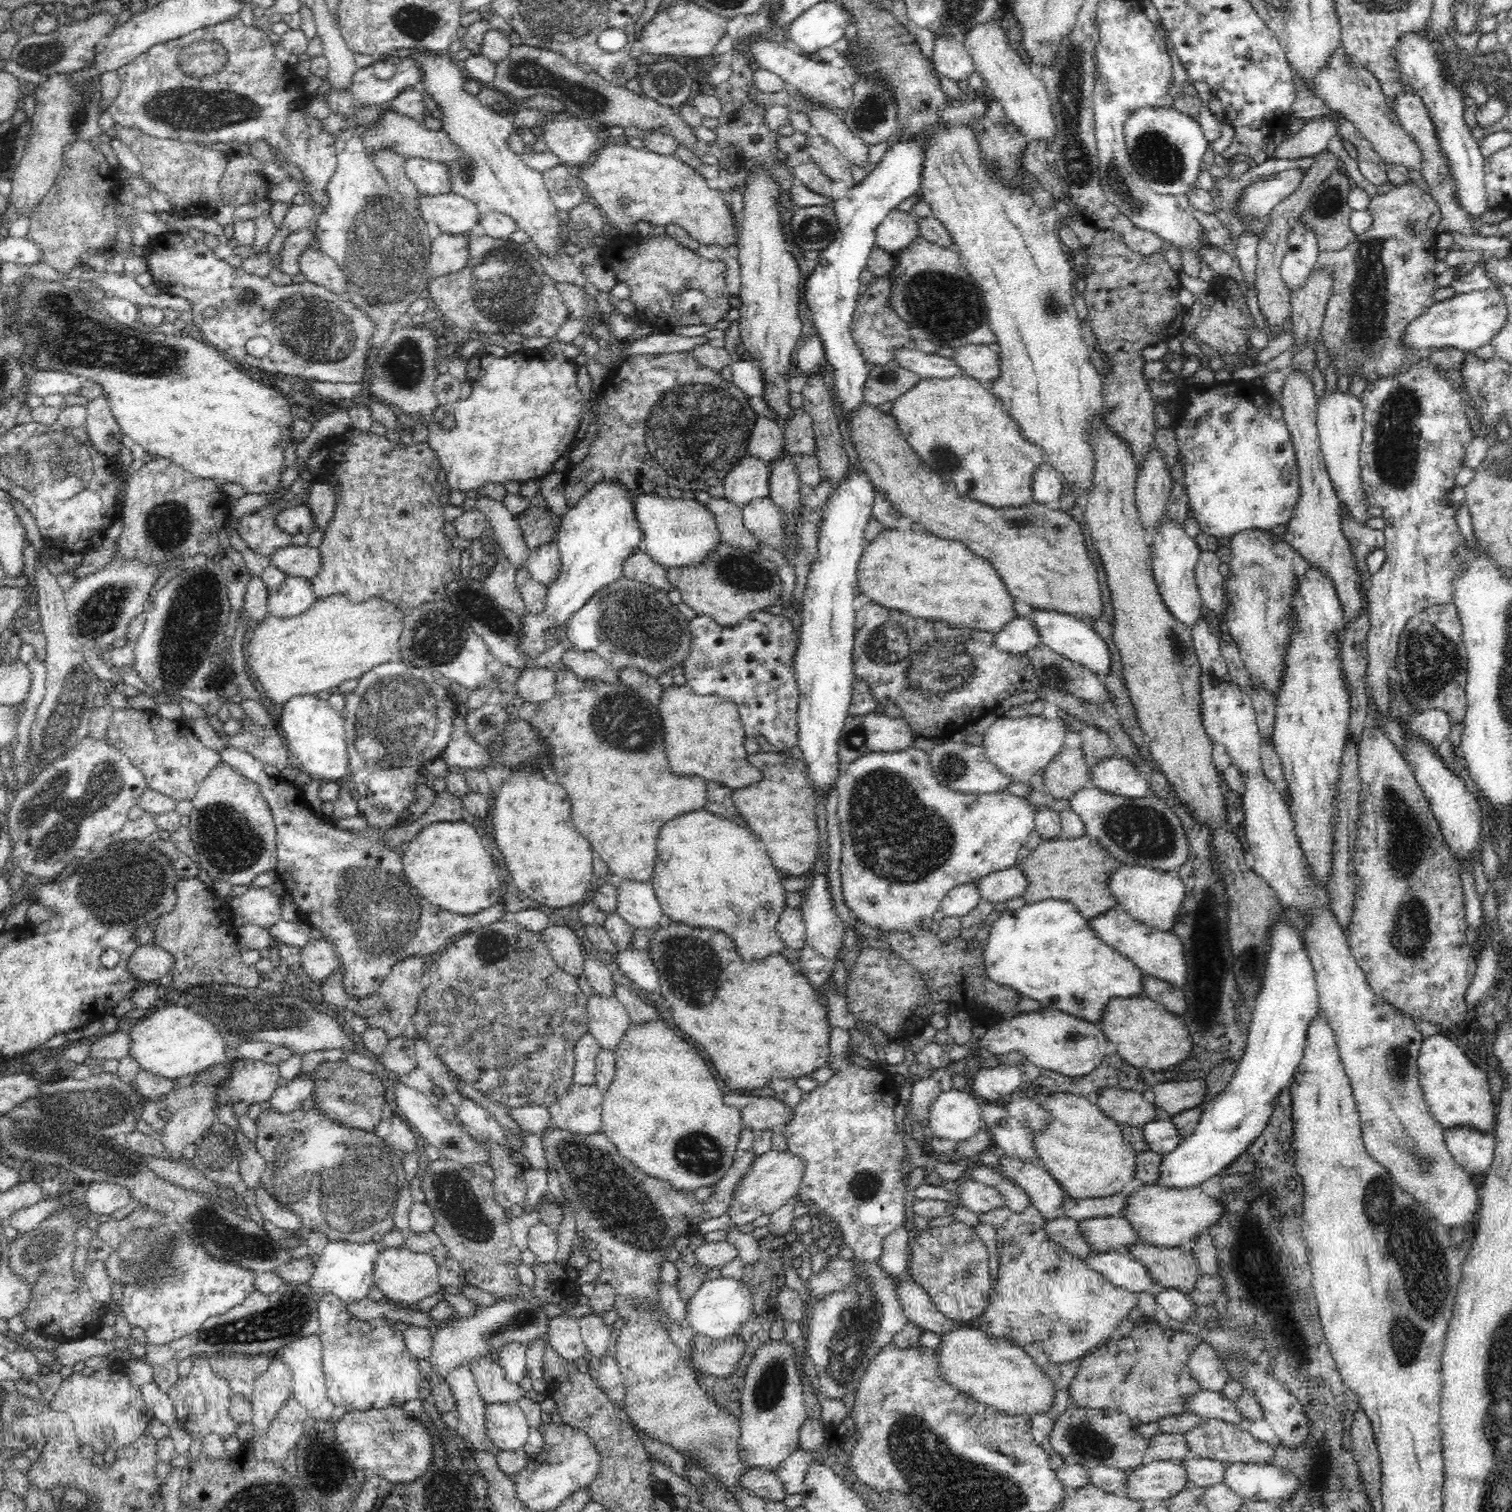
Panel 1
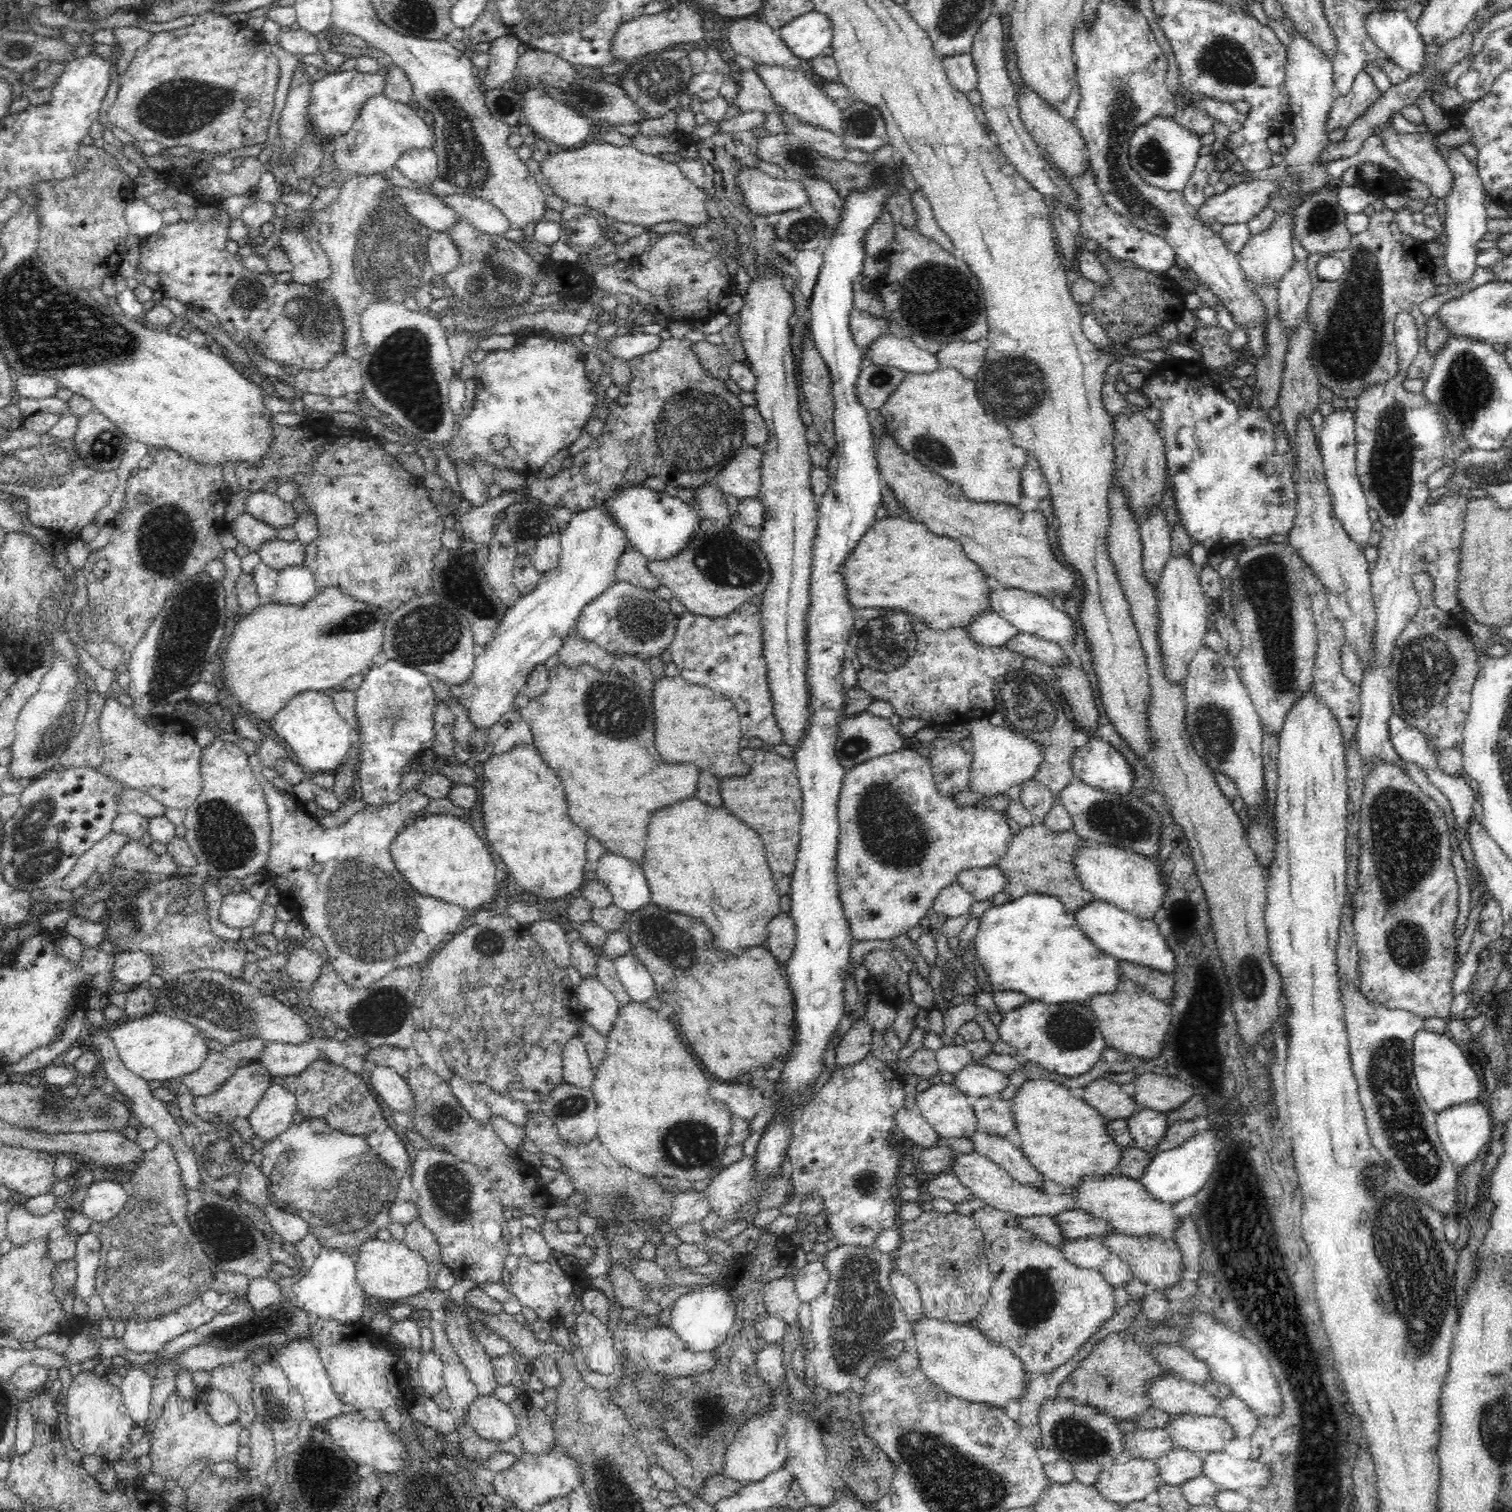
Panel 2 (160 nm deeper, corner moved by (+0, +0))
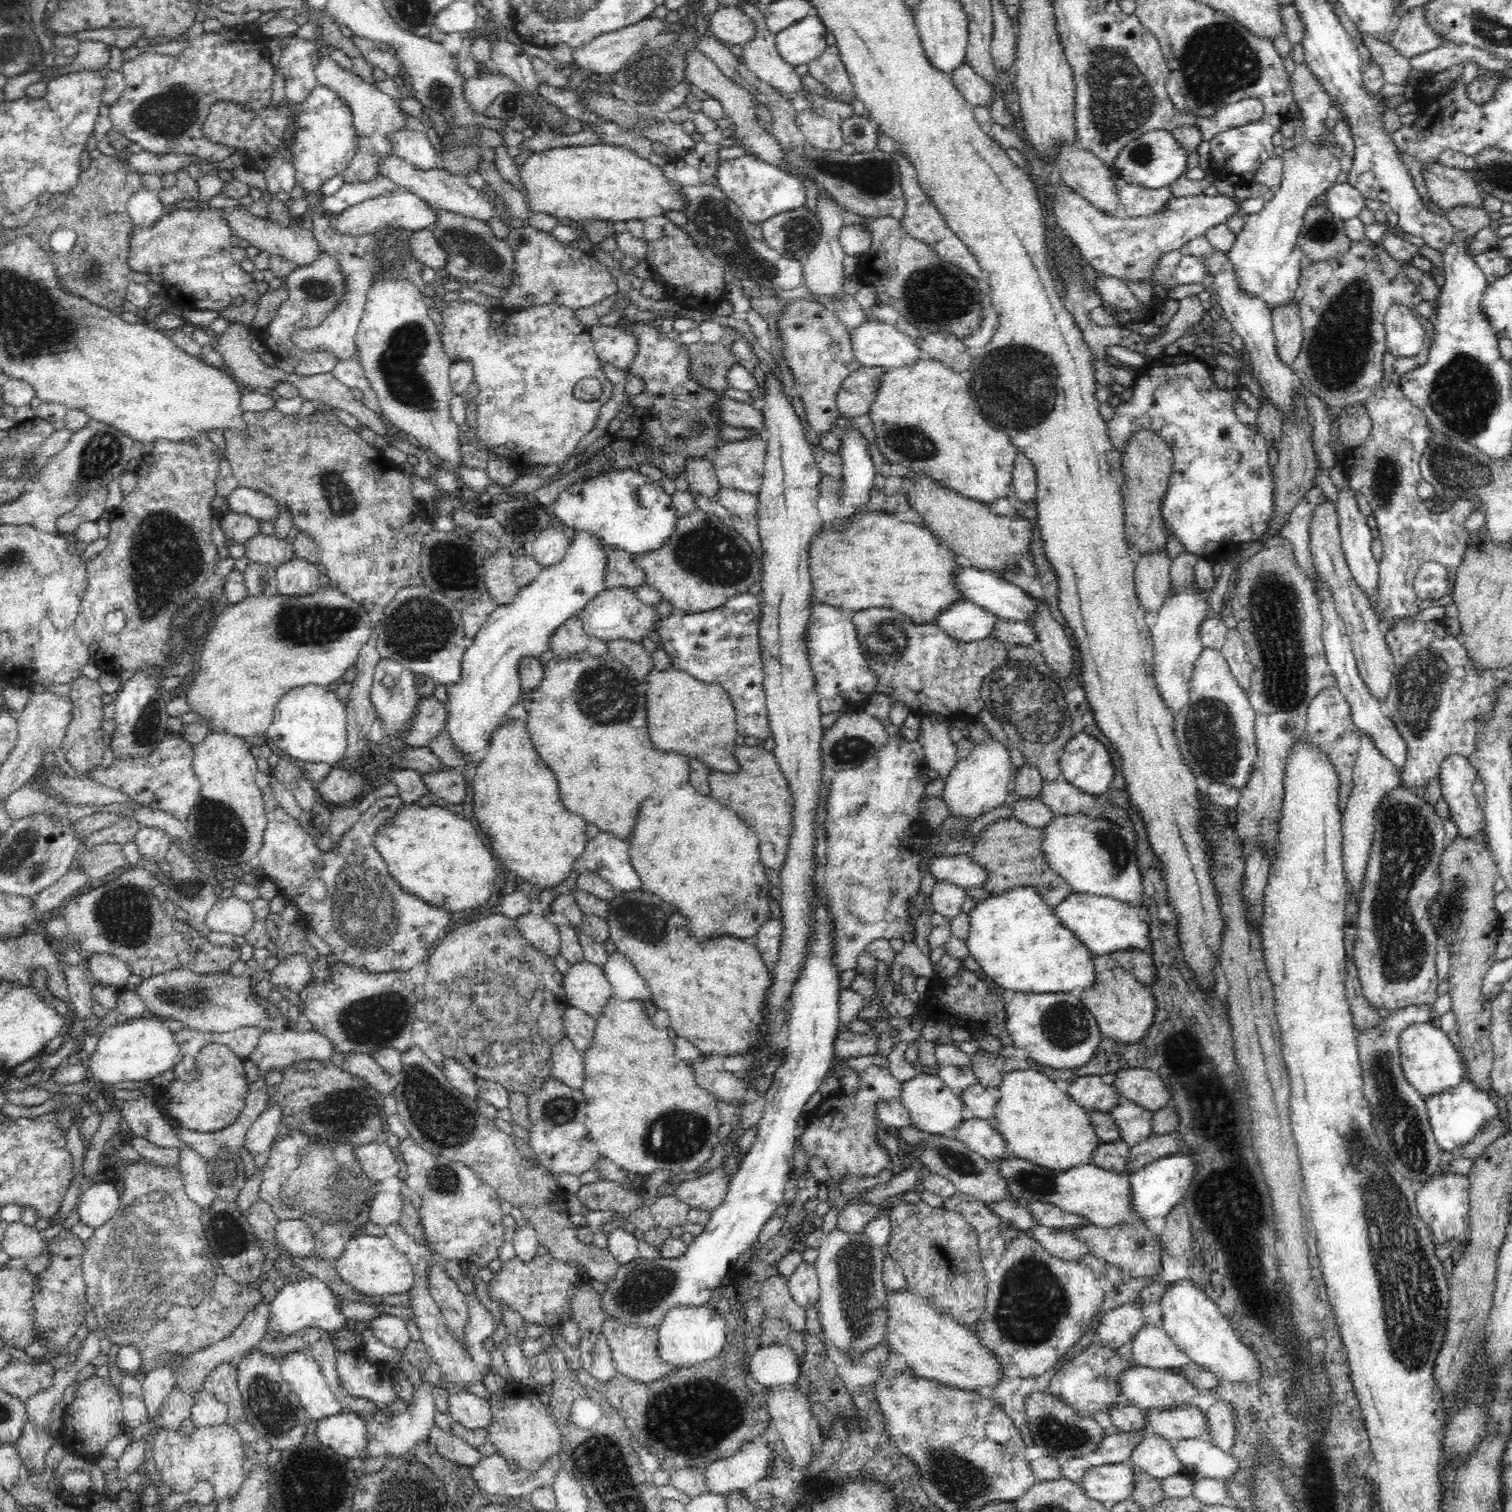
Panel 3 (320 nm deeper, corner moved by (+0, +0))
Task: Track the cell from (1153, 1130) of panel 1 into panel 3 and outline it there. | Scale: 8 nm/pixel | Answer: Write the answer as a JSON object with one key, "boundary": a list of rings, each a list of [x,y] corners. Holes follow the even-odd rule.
{"boundary":[[[1121,1098],[1109,1112],[1116,1126],[1119,1126],[1121,1140],[1128,1146],[1134,1146],[1151,1136],[1154,1122],[1151,1110]]]}

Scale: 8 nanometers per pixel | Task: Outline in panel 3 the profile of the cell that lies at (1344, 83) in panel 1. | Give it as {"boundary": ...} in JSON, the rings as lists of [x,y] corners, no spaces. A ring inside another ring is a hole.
{"boundary":[[[1437,161],[1428,164],[1428,170],[1424,172],[1428,192],[1434,203],[1442,209],[1454,206],[1483,208],[1484,198],[1465,169],[1440,165]]]}

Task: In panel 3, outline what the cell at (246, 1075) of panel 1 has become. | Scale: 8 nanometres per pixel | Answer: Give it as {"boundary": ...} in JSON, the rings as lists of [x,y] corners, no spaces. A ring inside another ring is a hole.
{"boundary":[[[207,1044],[196,1054],[195,1067],[197,1070],[196,1080],[183,1082],[174,1079],[170,1086],[166,1086],[155,1094],[155,1101],[158,1111],[162,1113],[164,1120],[167,1120],[175,1129],[187,1128],[196,1132],[218,1132],[223,1128],[236,1122],[238,1115],[244,1108],[245,1100],[248,1096],[249,1086],[246,1083],[248,1078],[244,1073],[245,1061],[238,1058],[234,1051],[223,1044]]]}

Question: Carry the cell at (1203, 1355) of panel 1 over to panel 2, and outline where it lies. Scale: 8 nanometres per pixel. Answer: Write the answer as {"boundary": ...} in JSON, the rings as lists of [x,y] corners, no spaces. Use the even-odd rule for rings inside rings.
{"boundary":[[[1160,1344],[1154,1348],[1156,1361],[1170,1370],[1178,1378],[1204,1386],[1212,1381],[1207,1361],[1197,1359],[1189,1350],[1179,1344]]]}

